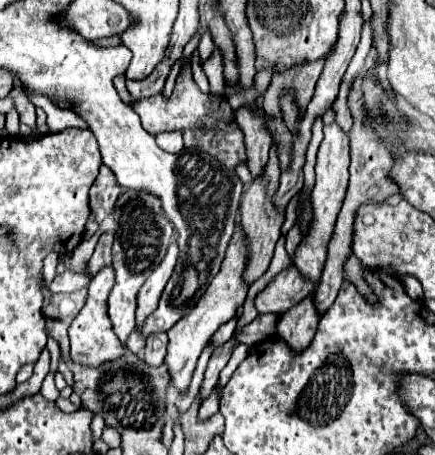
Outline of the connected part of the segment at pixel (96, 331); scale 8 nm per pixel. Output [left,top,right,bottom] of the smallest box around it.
[71,267,129,365]

